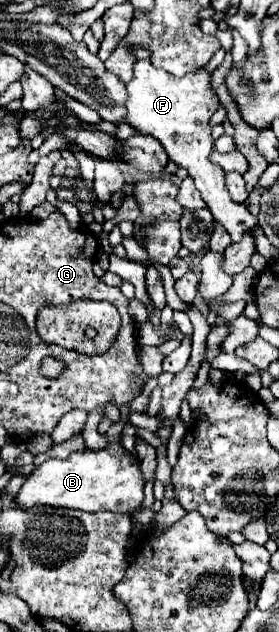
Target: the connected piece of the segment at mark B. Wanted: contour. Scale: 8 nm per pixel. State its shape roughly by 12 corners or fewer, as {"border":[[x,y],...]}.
{"border":[[122,444],[46,460],[18,490],[34,506],[130,514],[144,500]]}

